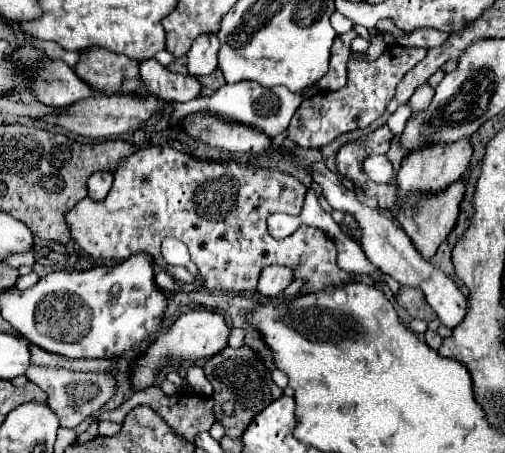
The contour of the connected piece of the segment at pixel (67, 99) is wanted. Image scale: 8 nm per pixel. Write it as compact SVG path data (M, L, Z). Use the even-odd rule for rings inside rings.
M51 60L35 66L33 90L39 102L47 106L69 106L93 94L63 60Z

